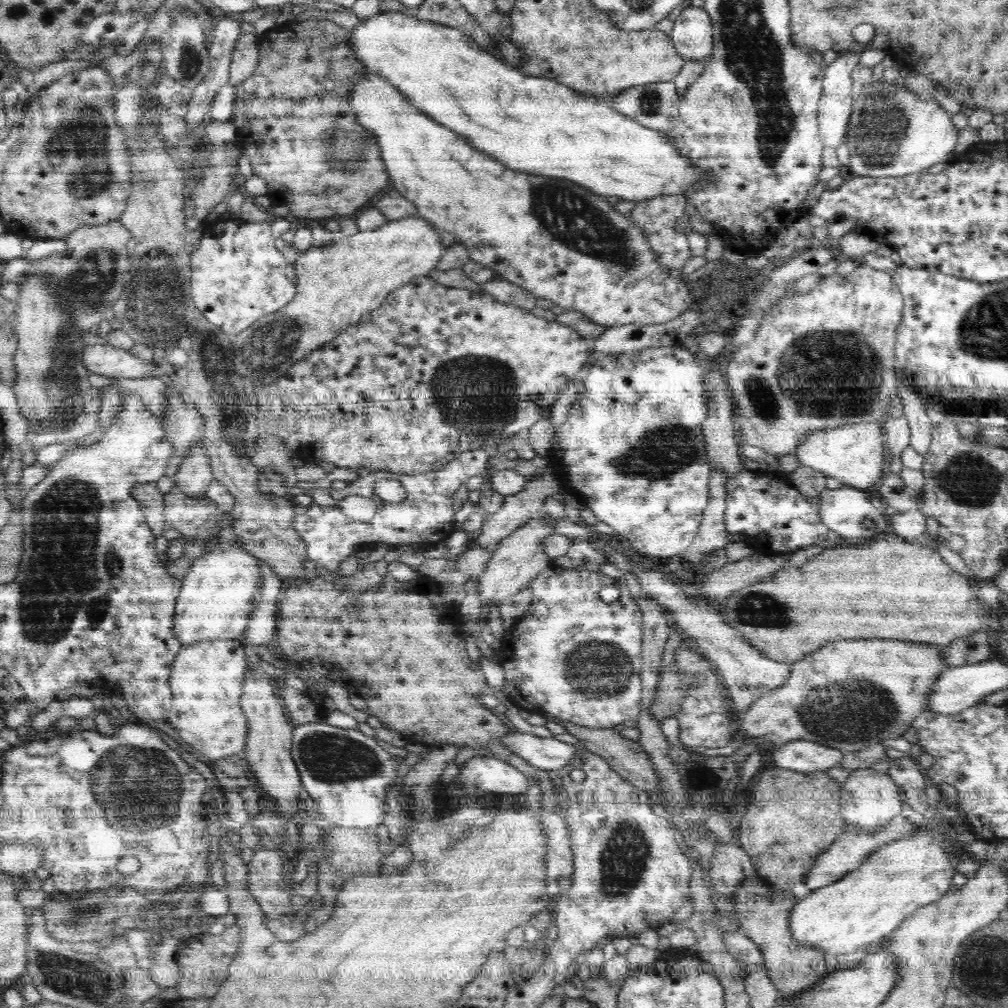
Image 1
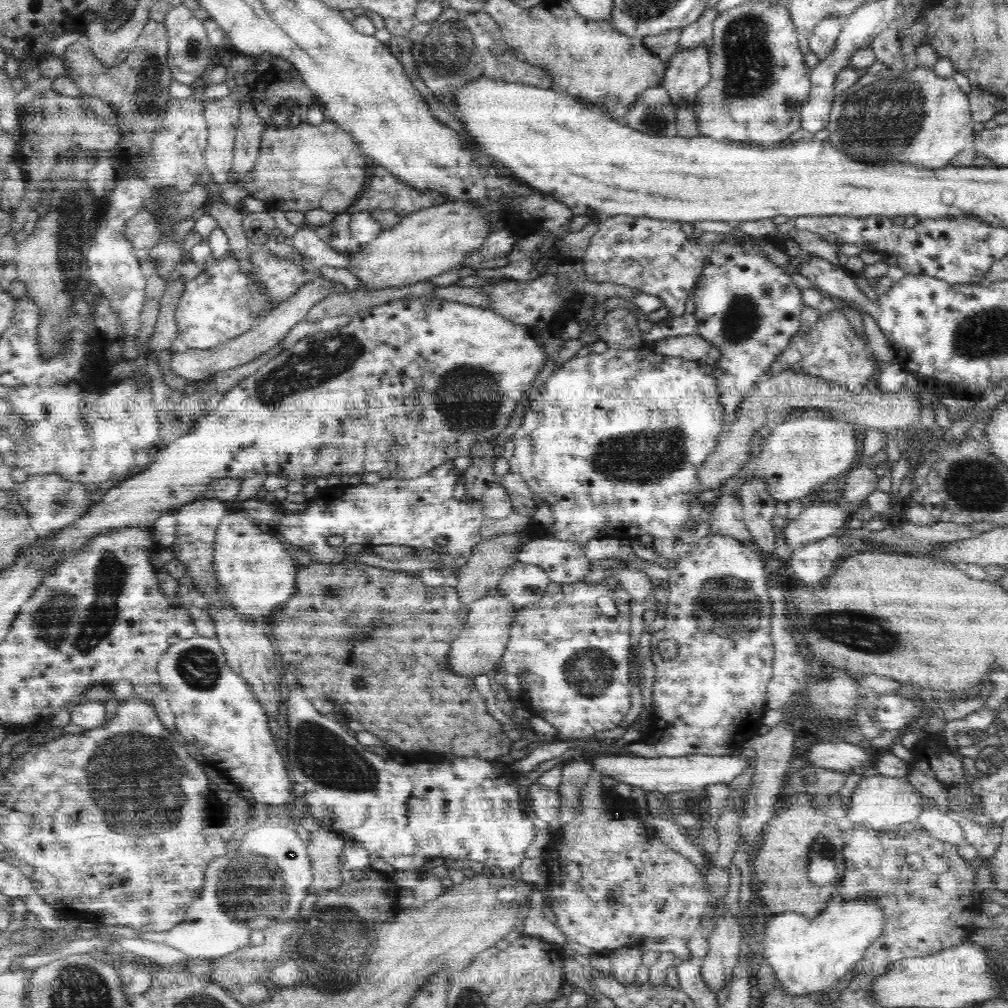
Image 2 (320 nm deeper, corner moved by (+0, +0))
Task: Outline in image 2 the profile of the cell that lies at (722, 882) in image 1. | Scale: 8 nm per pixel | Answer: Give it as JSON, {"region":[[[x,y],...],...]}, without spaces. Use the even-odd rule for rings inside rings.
{"region":[[[728,911],[716,920],[716,928],[709,939],[709,951],[699,960],[704,984],[718,994],[731,982],[733,968],[737,965],[743,929],[740,919]]]}

